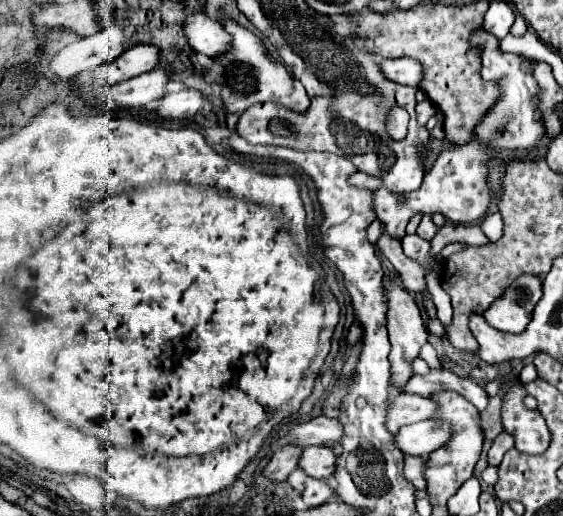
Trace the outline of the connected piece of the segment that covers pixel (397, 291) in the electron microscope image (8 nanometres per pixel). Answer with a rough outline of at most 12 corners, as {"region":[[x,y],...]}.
{"region":[[398,284],[390,298],[390,384],[402,392],[428,342],[420,308]]}

